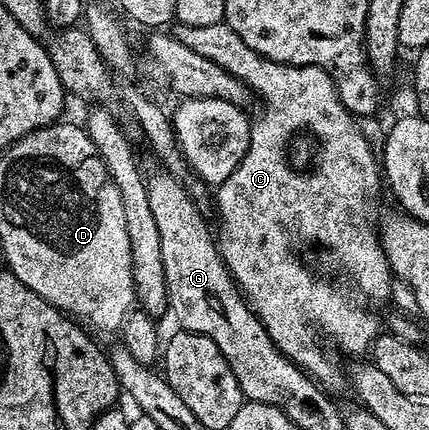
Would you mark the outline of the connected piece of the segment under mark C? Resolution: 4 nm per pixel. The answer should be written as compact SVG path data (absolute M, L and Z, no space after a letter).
M225 21L216 25L184 25L180 22L175 22L172 27L172 34L175 39L179 39L184 45L188 45L188 49L196 49L196 53L200 53L200 57L208 57L208 61L216 61L216 65L220 65L220 69L224 69L228 73L235 75L244 86L250 88L255 96L262 95L262 99L266 102L266 111L262 111L250 124L250 140L248 141L248 153L240 161L240 165L236 165L236 169L232 169L232 173L223 183L217 184L218 199L216 195L216 207L218 203L218 231L216 227L216 242L218 252L221 253L223 261L226 263L226 268L230 270L234 276L235 284L240 288L245 300L250 304L254 314L264 325L264 329L272 337L275 347L290 360L296 367L301 367L319 387L327 392L335 393L343 386L347 386L348 379L342 371L326 356L326 351L322 346L325 343L332 343L339 347L346 355L358 355L354 357L362 357L362 355L371 350L374 342L377 341L380 334L378 328L378 319L366 307L358 307L358 303L354 299L349 299L344 292L338 287L333 287L326 279L321 279L318 275L313 275L308 268L302 264L302 259L294 250L301 243L319 243L322 247L327 247L328 250L334 251L336 258L342 262L342 267L348 274L354 278L354 283L367 295L370 299L386 299L390 295L390 279L392 280L392 270L390 262L386 256L386 250L382 247L382 240L378 237L376 230L376 214L374 215L373 203L378 199L378 190L383 190L384 175L380 170L380 159L370 148L367 132L358 128L358 120L350 114L340 97L338 90L334 84L334 78L324 69L319 67L293 67L287 63L277 63L271 59L266 59L260 53L256 53L256 49L248 49L248 45L244 45L244 41L240 37L240 33L232 30Z

